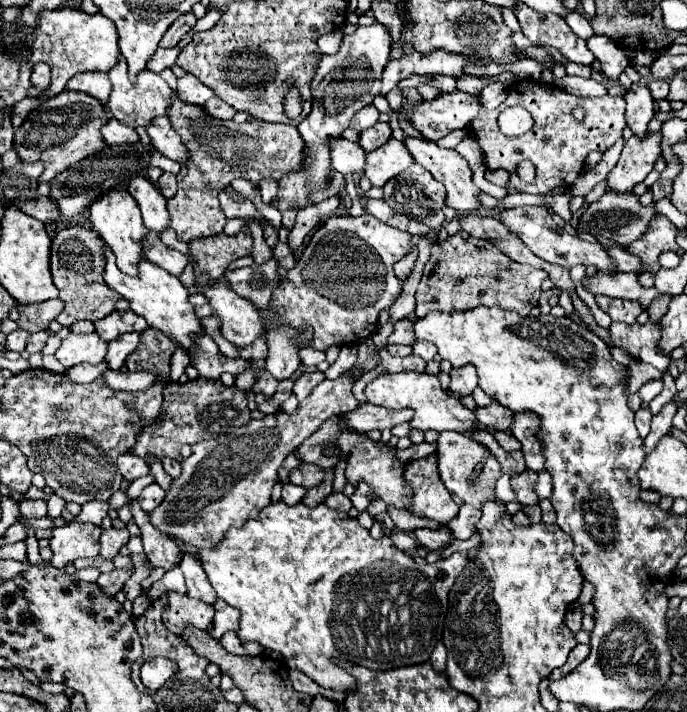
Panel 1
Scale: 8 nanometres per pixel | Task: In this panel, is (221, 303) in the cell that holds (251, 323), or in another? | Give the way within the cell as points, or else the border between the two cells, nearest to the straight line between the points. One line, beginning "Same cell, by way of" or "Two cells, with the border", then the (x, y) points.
Same cell, by way of (236, 314)

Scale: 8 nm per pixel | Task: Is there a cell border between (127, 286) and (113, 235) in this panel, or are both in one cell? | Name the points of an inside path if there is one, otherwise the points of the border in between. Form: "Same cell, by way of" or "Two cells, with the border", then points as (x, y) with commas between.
Two cells, with the border (106, 247), (109, 247), (116, 256), (119, 270), (129, 276), (137, 277), (139, 264), (141, 260), (146, 259)

